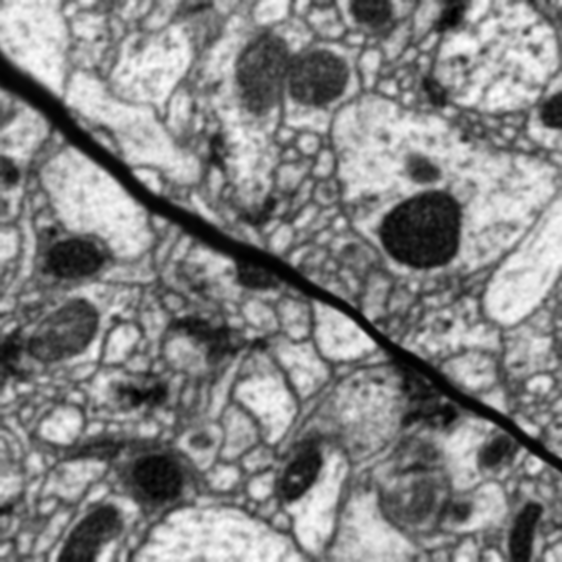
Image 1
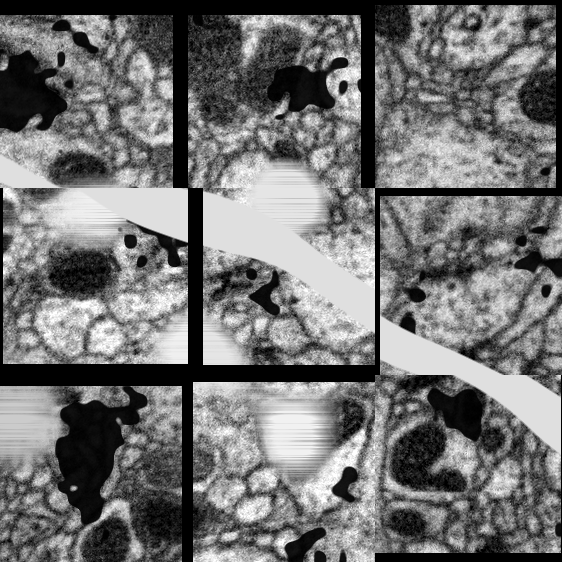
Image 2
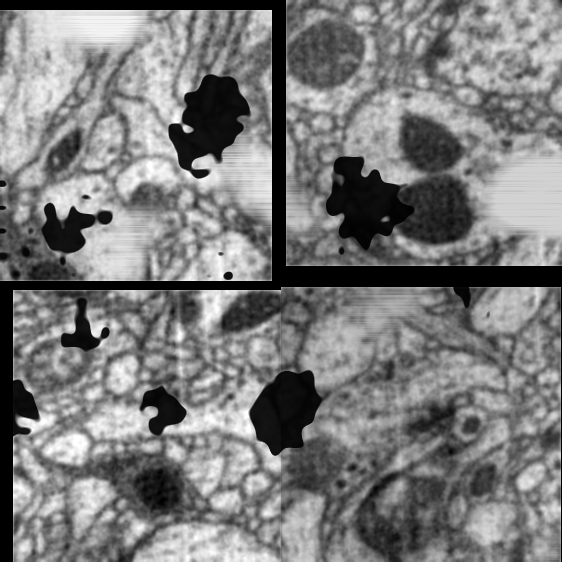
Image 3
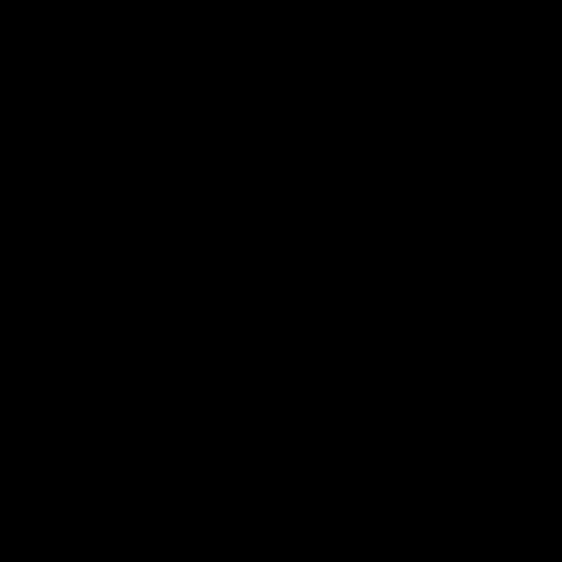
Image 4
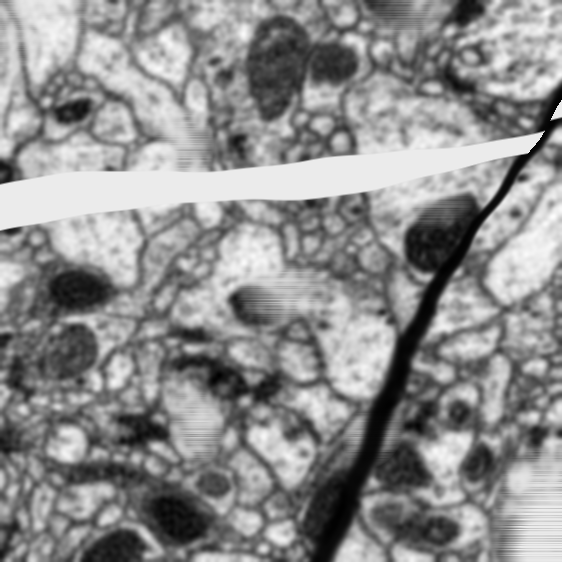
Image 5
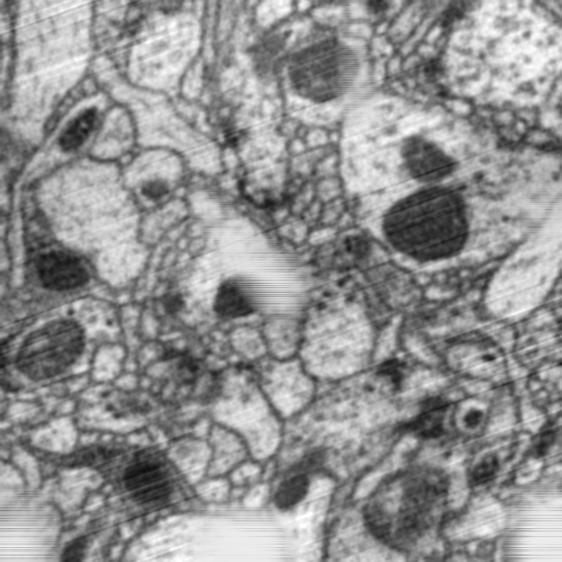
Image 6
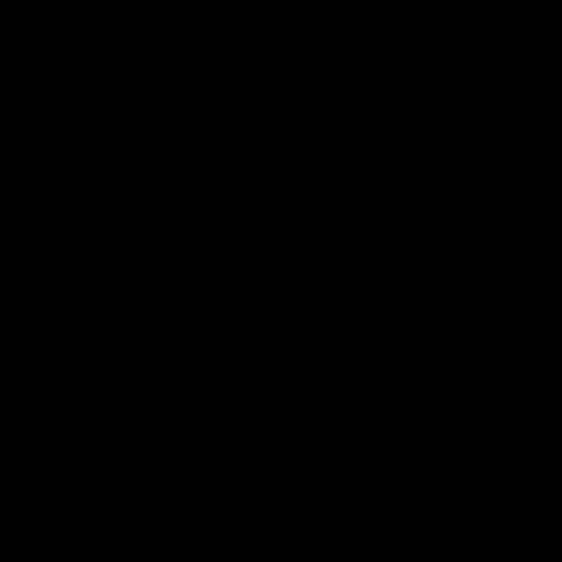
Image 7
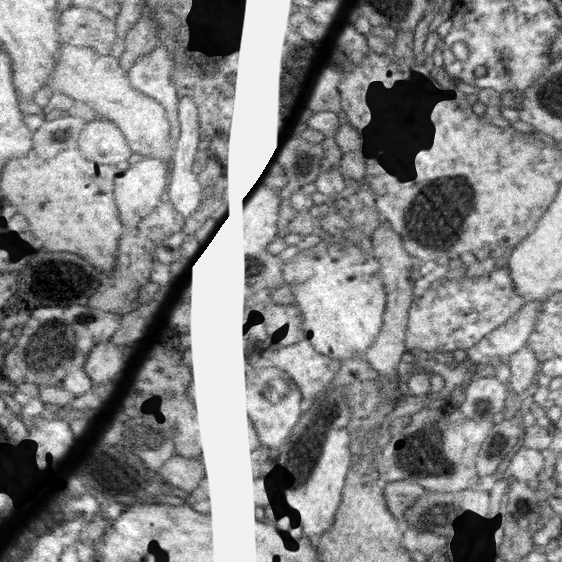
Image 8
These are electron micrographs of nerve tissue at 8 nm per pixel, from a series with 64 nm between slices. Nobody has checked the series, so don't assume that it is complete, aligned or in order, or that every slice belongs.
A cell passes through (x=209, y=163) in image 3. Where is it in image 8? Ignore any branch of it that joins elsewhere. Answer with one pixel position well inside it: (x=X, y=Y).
(x=88, y=77)

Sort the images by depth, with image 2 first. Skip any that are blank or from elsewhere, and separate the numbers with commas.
2, 8, 5, 1, 6, 3

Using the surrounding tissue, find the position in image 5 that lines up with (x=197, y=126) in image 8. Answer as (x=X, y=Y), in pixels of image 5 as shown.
(x=206, y=111)

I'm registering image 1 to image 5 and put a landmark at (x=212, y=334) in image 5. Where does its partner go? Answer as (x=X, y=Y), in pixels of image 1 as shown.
(x=220, y=292)

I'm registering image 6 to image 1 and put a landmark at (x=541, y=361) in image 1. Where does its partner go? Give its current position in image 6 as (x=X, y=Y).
(x=550, y=349)

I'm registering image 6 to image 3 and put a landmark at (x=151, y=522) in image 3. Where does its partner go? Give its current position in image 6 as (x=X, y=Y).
(x=138, y=513)

